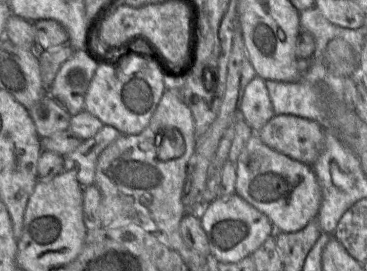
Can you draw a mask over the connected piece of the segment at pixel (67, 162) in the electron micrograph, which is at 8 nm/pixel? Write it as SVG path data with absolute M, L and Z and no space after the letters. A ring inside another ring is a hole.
M104 125L93 137L82 141L64 157L64 170L75 172L82 187L95 184L96 163L102 151L122 135L116 128Z

